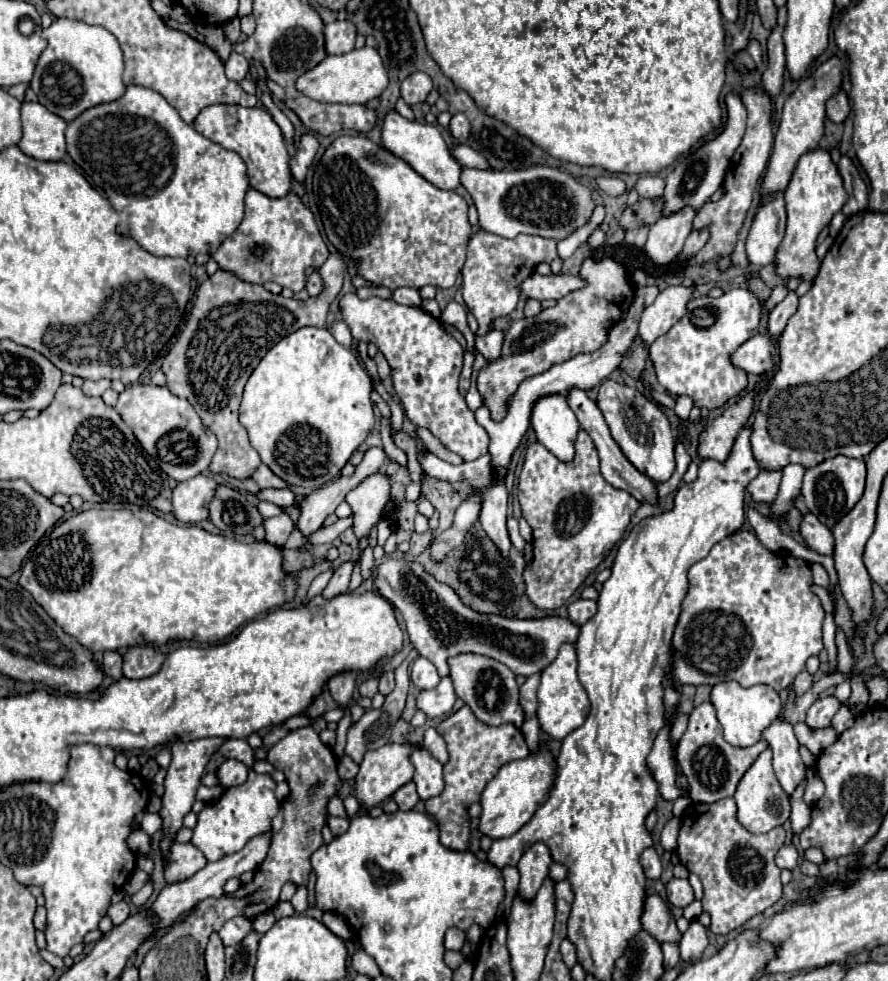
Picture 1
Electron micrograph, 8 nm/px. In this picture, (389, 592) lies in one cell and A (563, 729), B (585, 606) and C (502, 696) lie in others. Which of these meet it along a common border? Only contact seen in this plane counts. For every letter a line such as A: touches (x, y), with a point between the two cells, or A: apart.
A: touches (556, 655)
B: touches (573, 621)
C: touches (479, 654)

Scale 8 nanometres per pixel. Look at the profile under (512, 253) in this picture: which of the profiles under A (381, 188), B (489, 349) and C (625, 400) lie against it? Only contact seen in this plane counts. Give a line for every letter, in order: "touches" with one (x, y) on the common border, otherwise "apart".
A: touches (465, 258)
B: touches (484, 333)
C: apart

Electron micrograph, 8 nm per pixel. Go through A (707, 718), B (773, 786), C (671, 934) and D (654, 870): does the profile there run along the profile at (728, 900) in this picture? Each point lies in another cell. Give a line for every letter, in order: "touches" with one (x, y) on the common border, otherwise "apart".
A: touches (712, 802)
B: touches (746, 828)
C: apart
D: apart

